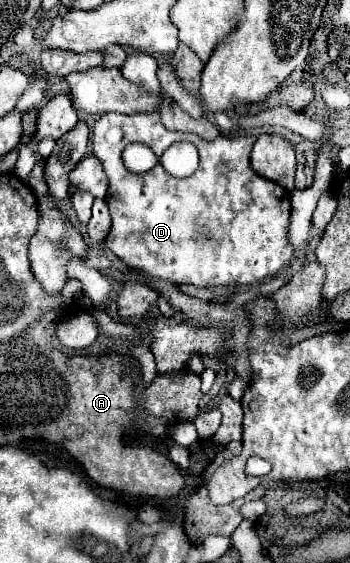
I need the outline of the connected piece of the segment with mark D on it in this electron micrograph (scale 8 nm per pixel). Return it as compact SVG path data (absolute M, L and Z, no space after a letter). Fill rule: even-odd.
M133 113L133 115L101 115L93 127L93 155L101 161L107 179L107 205L111 211L113 227L105 239L105 245L127 265L133 269L141 269L143 273L171 281L175 285L191 283L195 287L219 287L219 285L249 285L257 283L265 277L275 275L283 269L291 255L293 247L287 241L287 227L291 215L289 193L281 189L277 183L257 175L249 165L249 153L253 149L255 137L223 137L219 135L215 141L205 141L195 133L177 133L167 131L161 123L159 113ZM179 141L191 141L199 151L199 167L191 177L177 179L169 175L163 165L155 165L147 173L131 173L125 169L121 153L127 143L143 143L153 149L157 157L163 155L167 147Z

